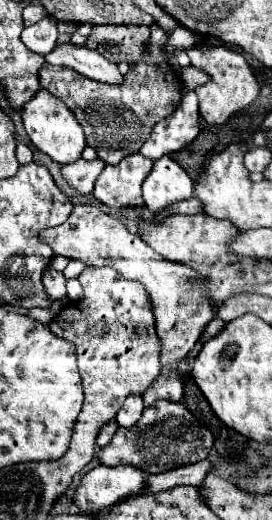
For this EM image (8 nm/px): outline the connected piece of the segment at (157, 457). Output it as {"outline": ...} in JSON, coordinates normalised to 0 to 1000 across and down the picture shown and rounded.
{"outline":[[[570,773],[526,788],[504,819],[460,827],[438,823],[408,850],[364,865],[364,885],[386,896],[445,896],[482,892],[518,900],[533,912],[592,912],[607,904],[717,892],[768,877],[783,858],[783,835],[768,823],[710,812],[702,792],[658,773]]]}

